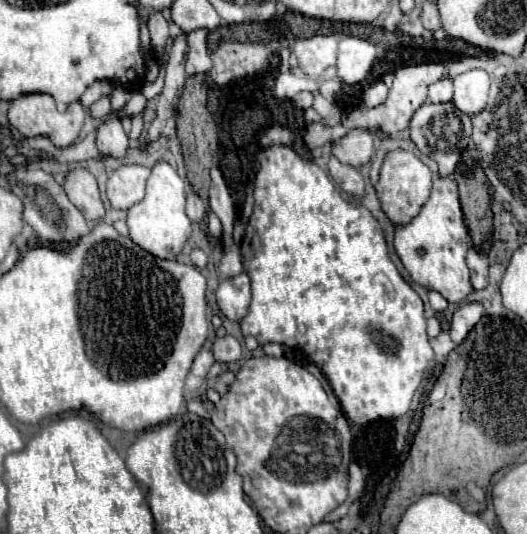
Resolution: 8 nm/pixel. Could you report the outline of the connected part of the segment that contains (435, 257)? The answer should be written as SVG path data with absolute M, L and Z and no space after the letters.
M388 137L380 143L376 157L372 161L372 169L370 169L370 181L372 183L378 181L380 163L384 159L384 155L392 149L414 151L434 173L434 177L432 177L434 187L432 187L428 203L422 207L420 215L410 225L396 229L394 249L396 249L400 261L402 261L402 265L406 267L406 271L410 273L410 277L418 285L422 285L428 291L438 291L448 303L462 303L474 291L474 287L470 285L470 271L468 271L466 259L464 259L468 247L472 245L472 239L470 239L468 227L464 223L456 181L452 177L440 177L438 169L436 169L436 161L432 161L430 157L424 157L424 153L420 153L416 149L416 145L412 145L410 139L390 139Z

